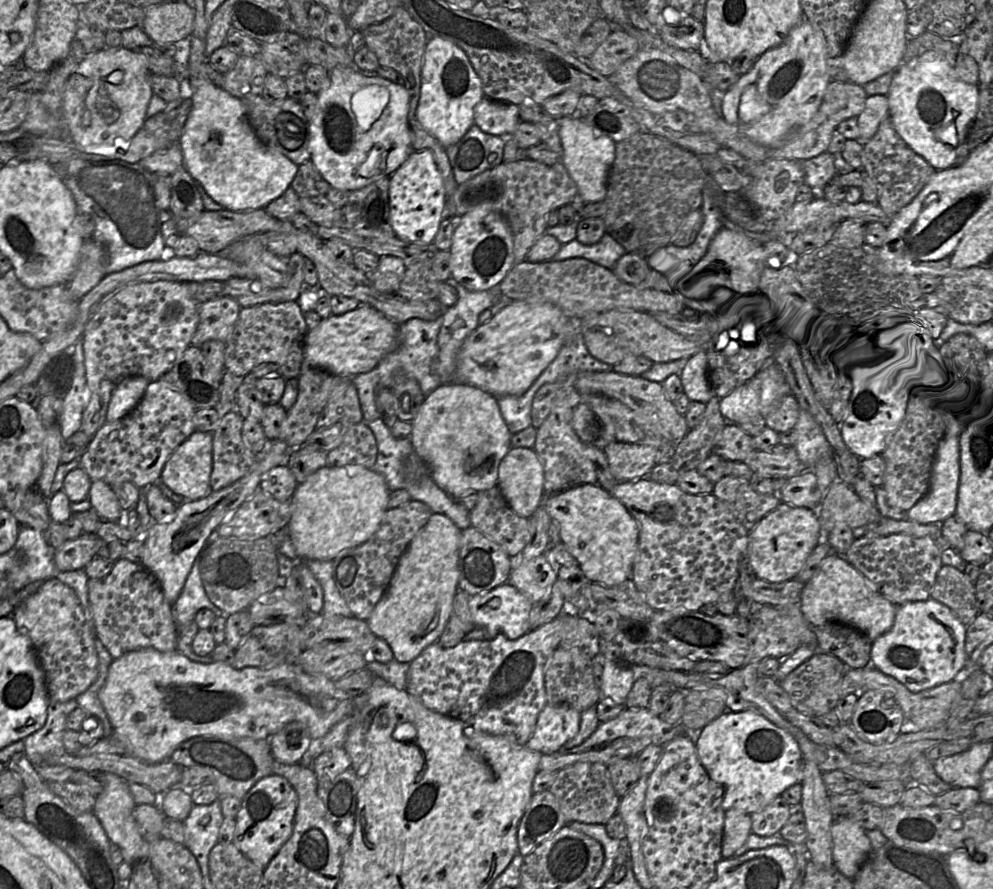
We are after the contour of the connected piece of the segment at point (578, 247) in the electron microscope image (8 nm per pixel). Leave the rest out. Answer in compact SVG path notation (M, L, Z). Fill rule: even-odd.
M605 233L599 242L592 245L584 245L575 239L562 245L559 252L550 261L584 258L612 270L625 254L625 249L608 233Z

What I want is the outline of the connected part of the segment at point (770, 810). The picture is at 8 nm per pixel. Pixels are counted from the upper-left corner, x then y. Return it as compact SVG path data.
M776 797L763 810L751 814L752 833L761 837L778 834L792 813L792 807L782 798Z

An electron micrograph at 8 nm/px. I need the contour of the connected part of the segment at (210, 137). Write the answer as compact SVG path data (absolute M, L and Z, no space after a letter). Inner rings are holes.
M190 77L188 83L192 90L192 108L179 139L184 167L223 208L265 209L290 187L299 165L257 137L241 99L196 77Z

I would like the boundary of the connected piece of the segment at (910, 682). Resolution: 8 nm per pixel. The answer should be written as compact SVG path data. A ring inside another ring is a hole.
M929 597L922 601L897 605L894 624L889 631L873 641L871 663L881 672L889 675L911 692L920 692L952 681L966 665L966 626L955 613L943 603Z

